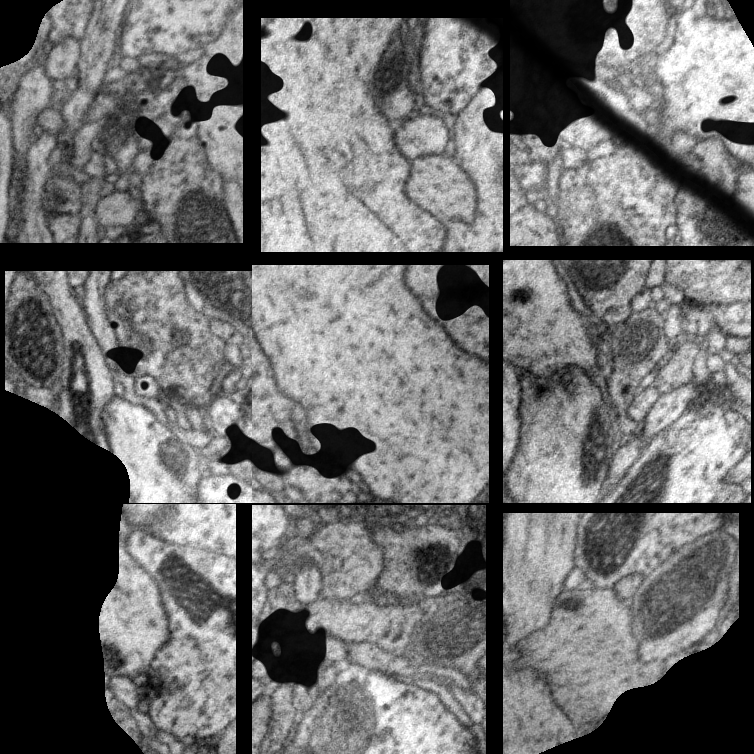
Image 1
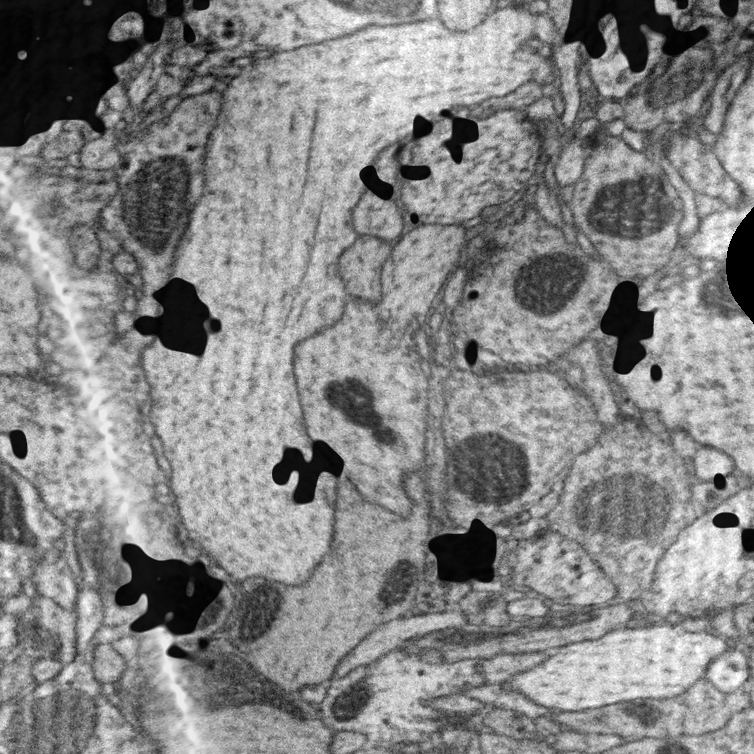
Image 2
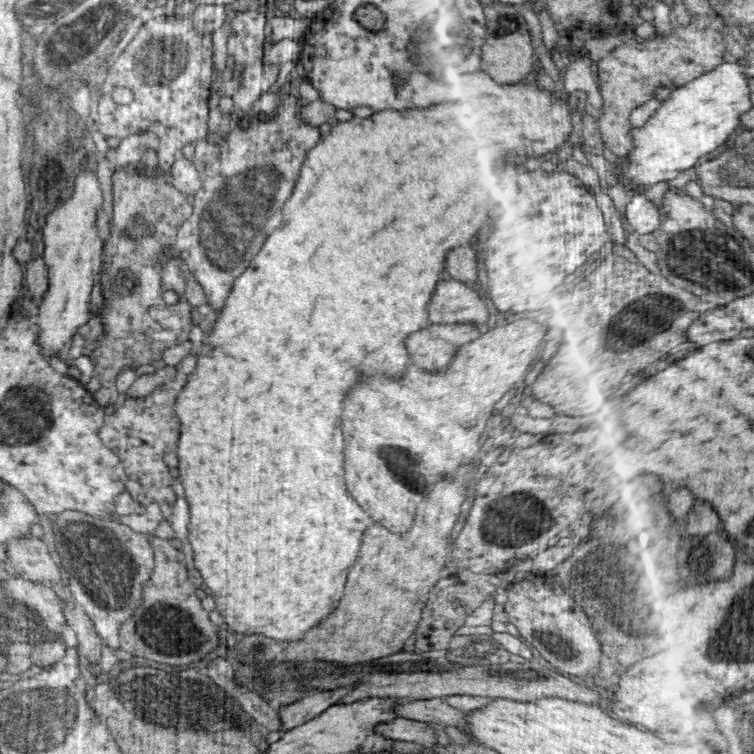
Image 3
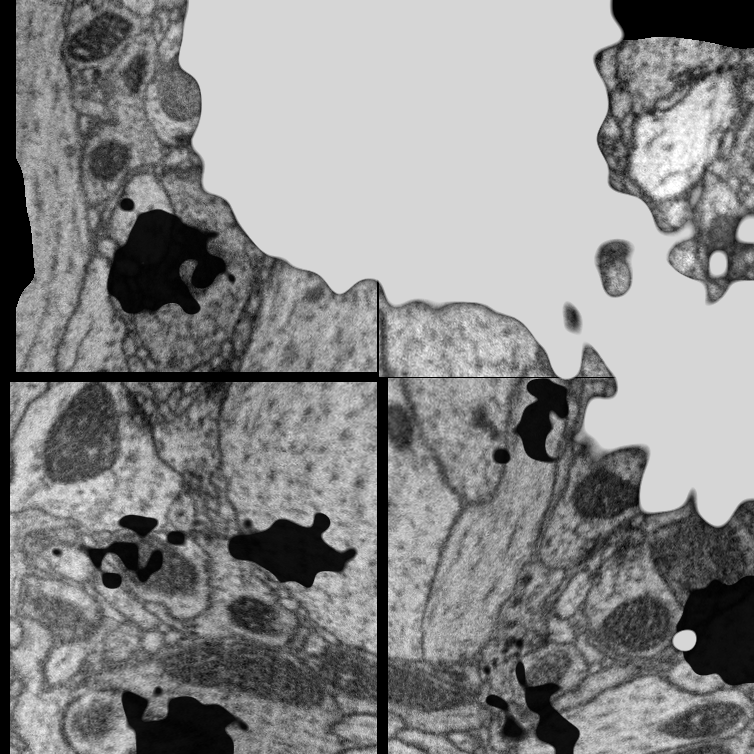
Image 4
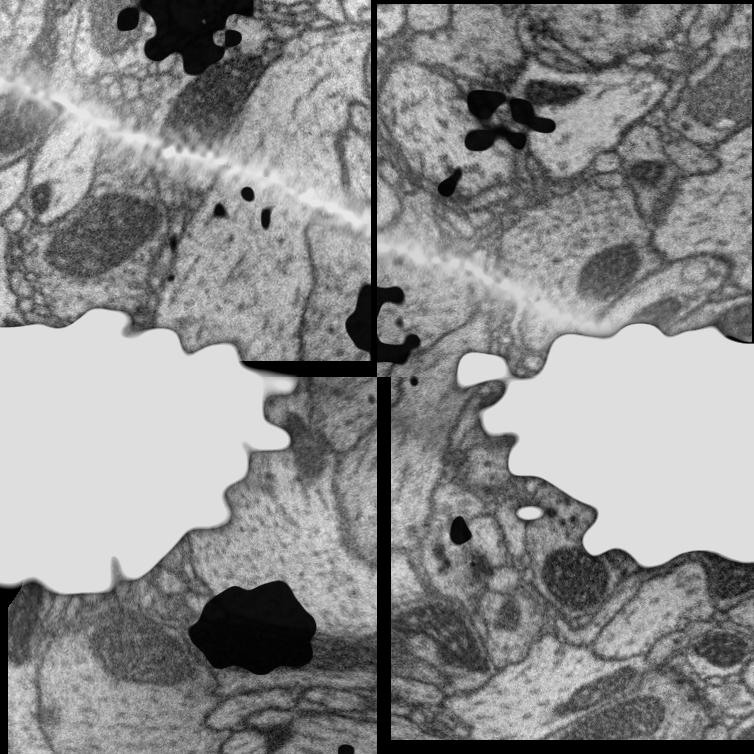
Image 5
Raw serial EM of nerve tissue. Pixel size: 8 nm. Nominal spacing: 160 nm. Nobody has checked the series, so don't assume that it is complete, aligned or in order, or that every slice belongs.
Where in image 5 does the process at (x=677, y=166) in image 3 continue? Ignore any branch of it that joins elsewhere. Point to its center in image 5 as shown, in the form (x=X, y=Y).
(x=575, y=115)

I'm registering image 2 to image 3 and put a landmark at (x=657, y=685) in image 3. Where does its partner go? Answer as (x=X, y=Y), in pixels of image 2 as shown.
(x=666, y=581)

